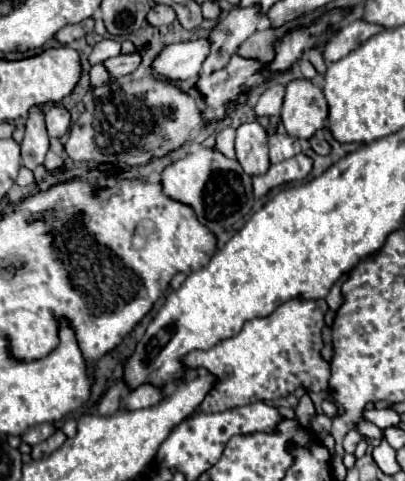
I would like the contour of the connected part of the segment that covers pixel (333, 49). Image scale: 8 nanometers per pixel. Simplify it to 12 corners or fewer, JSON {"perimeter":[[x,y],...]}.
{"perimeter":[[355,20],[341,26],[323,48],[325,62],[341,60],[359,44],[385,30]]}

